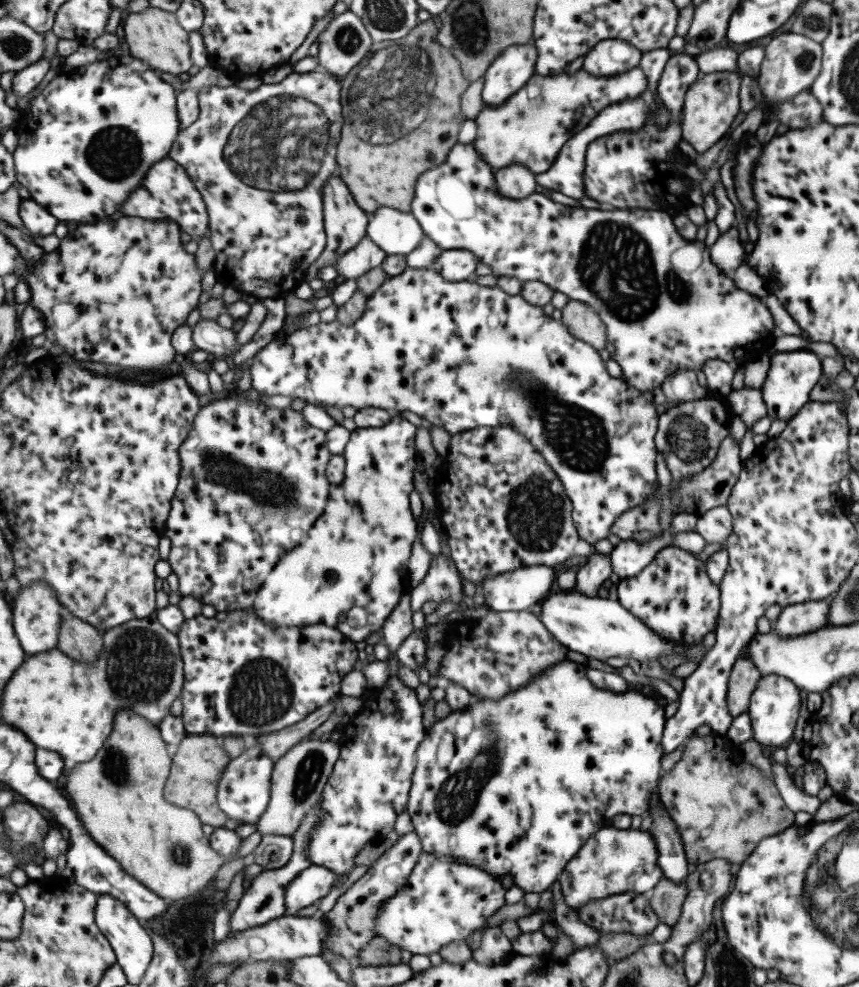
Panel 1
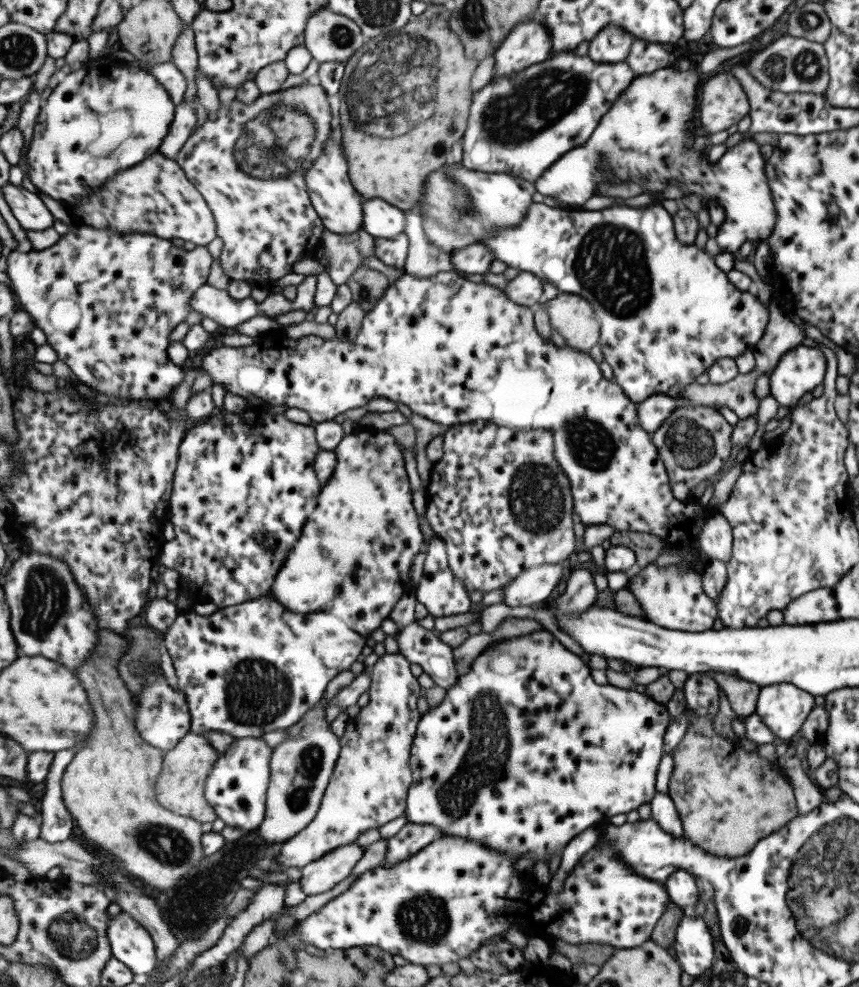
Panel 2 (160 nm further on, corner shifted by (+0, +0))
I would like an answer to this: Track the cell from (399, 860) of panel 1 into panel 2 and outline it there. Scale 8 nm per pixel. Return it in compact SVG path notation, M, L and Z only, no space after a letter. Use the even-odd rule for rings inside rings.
M409 823L399 834L388 839L389 848L383 865L394 865L403 862L409 855L421 852L435 839L443 836L437 826Z

